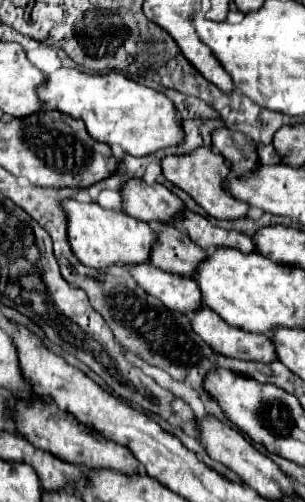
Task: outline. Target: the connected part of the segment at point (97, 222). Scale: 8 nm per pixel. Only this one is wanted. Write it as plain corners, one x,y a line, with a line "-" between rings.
68,200
64,202
64,210
68,214
68,238
72,250
76,252
82,264
92,268
108,268
116,264
134,266
150,260
158,236
146,222
140,222
124,212
106,210
96,202

